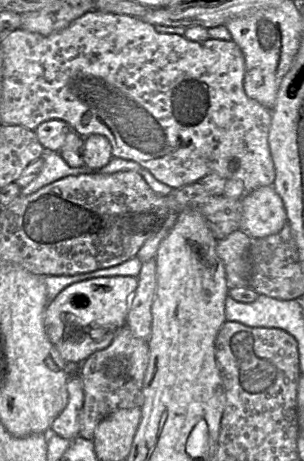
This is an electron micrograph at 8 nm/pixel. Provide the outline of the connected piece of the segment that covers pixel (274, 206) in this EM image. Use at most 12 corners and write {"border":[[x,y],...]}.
{"border":[[273,185],[246,192],[241,230],[276,234],[287,222]]}

